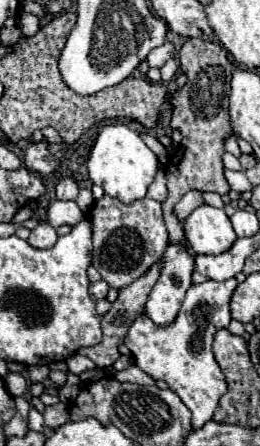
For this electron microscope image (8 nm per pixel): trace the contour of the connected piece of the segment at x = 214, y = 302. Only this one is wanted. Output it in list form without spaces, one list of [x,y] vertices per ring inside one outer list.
[[[235,278],[225,282],[207,280],[203,284],[193,284],[187,290],[187,296],[173,324],[155,326],[145,314],[141,314],[133,322],[125,338],[125,346],[131,350],[135,364],[155,380],[165,380],[169,388],[193,412],[191,420],[193,428],[201,428],[205,422],[213,418],[217,402],[227,390],[225,376],[219,364],[215,362],[211,344],[219,326],[229,326],[231,322],[229,300],[235,288],[237,288]]]

